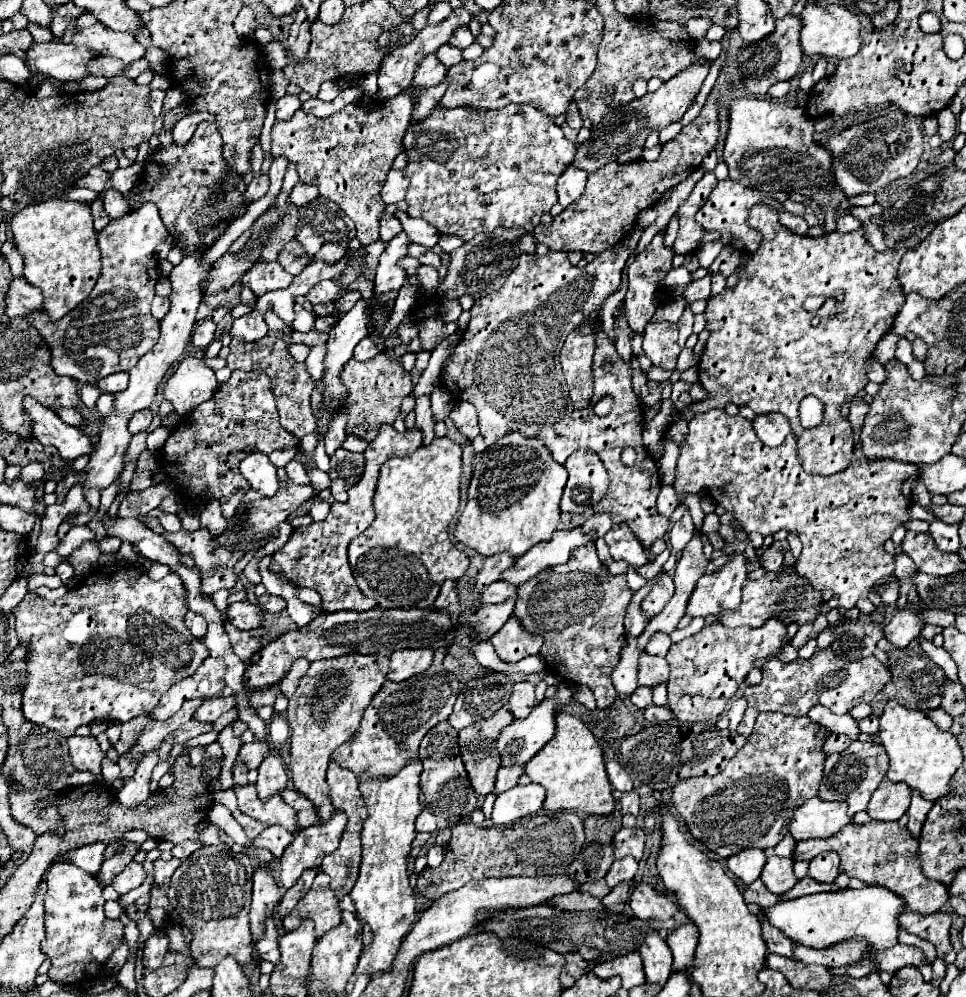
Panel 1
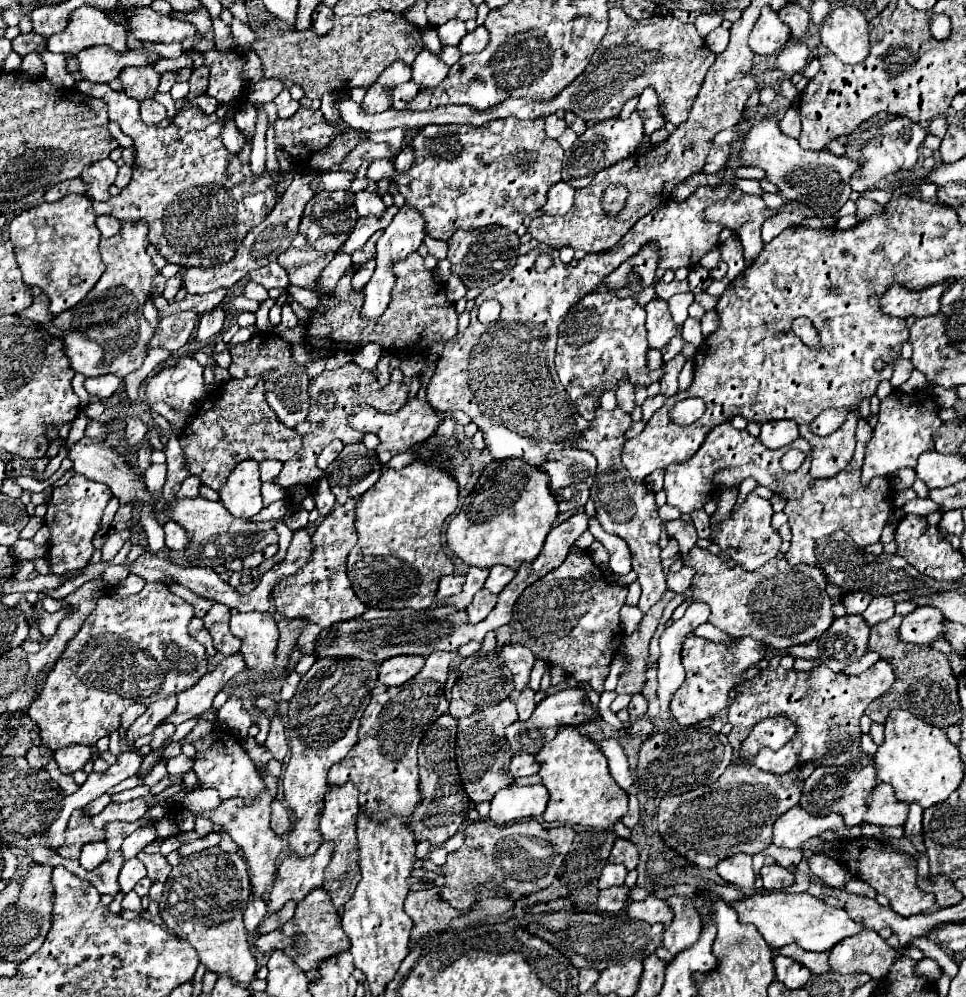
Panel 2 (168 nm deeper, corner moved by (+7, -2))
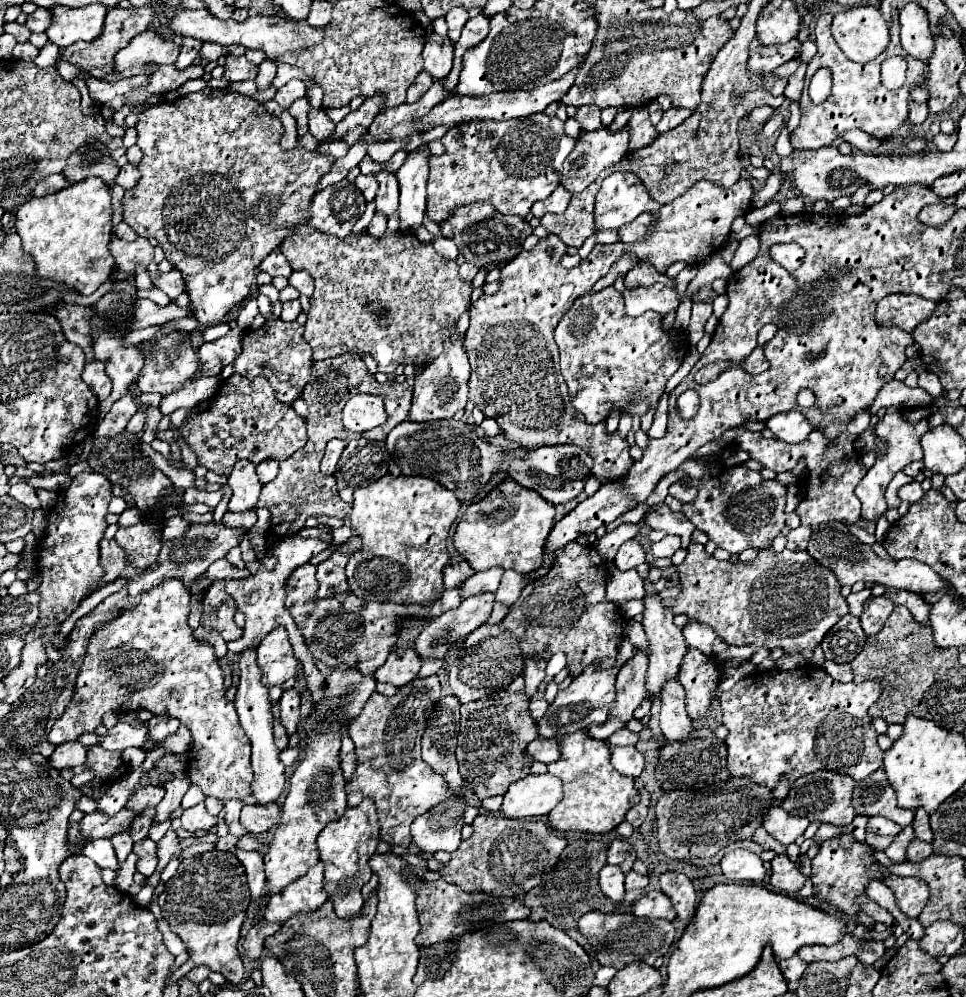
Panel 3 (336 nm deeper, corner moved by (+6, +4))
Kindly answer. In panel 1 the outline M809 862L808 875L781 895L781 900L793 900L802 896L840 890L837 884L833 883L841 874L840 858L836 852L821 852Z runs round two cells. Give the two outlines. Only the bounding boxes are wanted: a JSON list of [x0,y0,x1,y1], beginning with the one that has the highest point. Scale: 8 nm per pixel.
[[808,851,841,884],[781,876,840,900]]

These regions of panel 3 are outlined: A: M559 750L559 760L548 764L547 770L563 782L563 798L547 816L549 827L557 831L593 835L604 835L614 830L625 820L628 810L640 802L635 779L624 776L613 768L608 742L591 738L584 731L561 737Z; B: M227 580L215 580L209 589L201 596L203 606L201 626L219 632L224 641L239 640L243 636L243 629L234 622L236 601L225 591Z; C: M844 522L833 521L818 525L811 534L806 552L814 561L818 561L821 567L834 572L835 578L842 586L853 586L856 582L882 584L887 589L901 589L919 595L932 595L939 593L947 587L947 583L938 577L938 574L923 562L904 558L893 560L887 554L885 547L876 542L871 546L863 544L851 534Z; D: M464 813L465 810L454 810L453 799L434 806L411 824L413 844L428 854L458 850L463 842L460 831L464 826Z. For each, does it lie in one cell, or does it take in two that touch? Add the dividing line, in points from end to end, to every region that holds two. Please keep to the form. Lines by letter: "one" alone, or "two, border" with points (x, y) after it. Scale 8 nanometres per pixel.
A: one
B: one
C: one
D: one

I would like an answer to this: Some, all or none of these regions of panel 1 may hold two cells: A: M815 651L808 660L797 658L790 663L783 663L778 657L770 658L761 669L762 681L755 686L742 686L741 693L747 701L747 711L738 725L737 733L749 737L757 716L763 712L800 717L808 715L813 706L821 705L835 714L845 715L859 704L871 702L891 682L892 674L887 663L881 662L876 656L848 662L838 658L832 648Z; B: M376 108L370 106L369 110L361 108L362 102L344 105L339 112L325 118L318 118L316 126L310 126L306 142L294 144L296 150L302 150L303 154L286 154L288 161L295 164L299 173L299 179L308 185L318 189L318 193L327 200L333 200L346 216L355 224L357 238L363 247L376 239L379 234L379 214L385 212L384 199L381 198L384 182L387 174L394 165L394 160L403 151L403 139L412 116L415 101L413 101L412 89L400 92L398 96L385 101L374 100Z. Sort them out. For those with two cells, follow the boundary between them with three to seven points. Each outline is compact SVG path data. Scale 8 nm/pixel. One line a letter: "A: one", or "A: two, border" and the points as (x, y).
A: one
B: one

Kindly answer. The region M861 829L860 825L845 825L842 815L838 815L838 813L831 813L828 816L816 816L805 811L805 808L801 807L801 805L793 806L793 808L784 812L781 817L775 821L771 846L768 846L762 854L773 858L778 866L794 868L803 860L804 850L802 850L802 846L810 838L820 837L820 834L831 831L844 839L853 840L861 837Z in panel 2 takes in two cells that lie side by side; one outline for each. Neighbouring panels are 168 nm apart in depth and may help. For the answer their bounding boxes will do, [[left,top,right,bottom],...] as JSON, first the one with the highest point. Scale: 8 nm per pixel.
[[772,805,861,849],[762,843,803,868]]

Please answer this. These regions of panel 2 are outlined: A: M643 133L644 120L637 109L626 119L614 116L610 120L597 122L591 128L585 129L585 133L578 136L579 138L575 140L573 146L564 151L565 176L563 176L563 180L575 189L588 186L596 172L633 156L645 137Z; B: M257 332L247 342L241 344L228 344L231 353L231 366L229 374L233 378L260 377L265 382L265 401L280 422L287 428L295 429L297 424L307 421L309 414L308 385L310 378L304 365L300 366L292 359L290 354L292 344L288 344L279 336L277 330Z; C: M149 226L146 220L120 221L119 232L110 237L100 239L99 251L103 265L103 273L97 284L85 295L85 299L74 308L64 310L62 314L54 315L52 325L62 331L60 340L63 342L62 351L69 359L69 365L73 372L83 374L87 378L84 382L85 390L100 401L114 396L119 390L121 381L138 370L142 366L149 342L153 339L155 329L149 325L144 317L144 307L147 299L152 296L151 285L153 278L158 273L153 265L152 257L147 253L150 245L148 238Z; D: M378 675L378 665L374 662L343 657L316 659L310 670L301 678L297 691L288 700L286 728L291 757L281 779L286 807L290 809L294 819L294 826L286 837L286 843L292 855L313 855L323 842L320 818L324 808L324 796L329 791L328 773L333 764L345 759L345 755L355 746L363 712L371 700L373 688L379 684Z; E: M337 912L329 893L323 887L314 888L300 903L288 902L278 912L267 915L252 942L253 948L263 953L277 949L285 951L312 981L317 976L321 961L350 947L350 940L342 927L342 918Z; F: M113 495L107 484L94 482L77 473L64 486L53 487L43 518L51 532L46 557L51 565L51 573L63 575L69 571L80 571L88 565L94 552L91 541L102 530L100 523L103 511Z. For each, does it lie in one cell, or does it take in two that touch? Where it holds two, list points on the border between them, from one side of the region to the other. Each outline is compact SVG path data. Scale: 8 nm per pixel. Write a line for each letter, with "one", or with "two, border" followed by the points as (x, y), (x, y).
A: one
B: one
C: two, border (87, 378), (89, 376), (114, 374), (122, 379)
D: one
E: two, border (296, 903), (292, 915), (279, 927), (257, 935)
F: one

